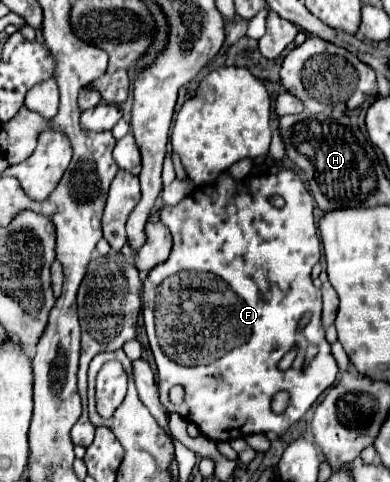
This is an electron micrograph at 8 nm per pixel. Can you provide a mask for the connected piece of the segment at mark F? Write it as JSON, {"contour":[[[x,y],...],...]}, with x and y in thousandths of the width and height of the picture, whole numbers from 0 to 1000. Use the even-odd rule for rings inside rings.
{"contour":[[[723,351],[708,363],[641,363],[615,376],[574,355],[544,384],[503,388],[451,429],[421,429],[410,459],[441,483],[441,525],[421,550],[400,550],[400,558],[374,571],[364,595],[364,654],[395,666],[385,724],[405,757],[410,836],[436,857],[456,857],[467,869],[497,878],[523,907],[554,919],[682,894],[723,902],[867,782],[862,749],[821,674],[821,600],[810,600],[795,579],[800,554],[821,541],[821,496],[805,454],[805,417],[785,380],[749,351]],[[697,405],[723,405],[733,425],[723,434],[692,425]],[[779,649],[800,658],[769,678]],[[749,716],[769,720],[764,741],[744,766],[718,770],[713,749]],[[790,716],[810,716],[815,737],[779,761]],[[446,799],[477,807],[477,828],[456,844],[431,832],[431,811]],[[723,807],[749,815],[749,832],[728,861],[703,861],[692,853],[692,828]]]}

